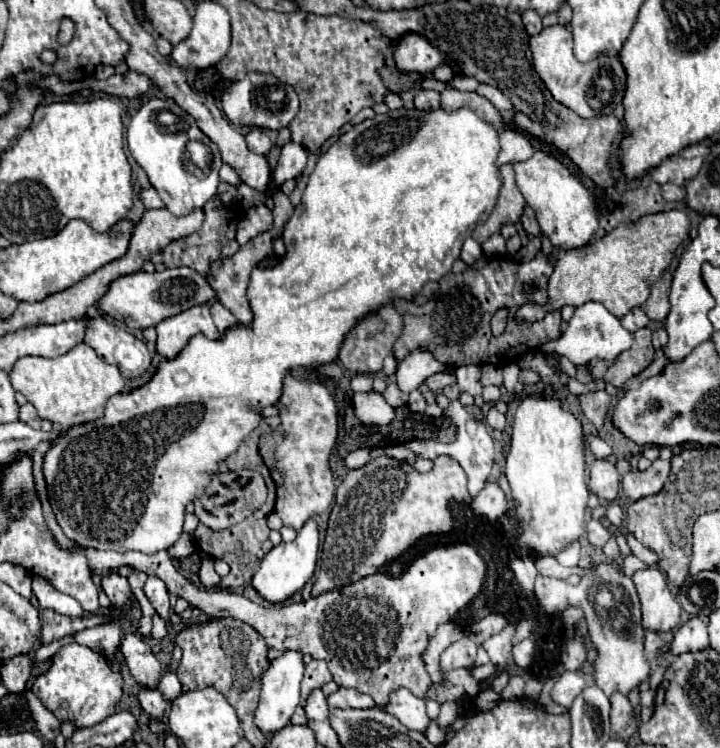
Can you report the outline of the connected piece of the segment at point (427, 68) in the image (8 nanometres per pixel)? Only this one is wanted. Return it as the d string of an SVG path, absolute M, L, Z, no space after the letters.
M408 34L398 42L394 60L404 72L426 74L442 64L442 54L420 34Z

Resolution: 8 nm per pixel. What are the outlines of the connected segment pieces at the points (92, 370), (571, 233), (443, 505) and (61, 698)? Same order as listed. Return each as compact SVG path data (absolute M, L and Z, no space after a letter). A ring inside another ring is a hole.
M84 342L76 344L70 352L58 358L20 358L10 372L10 384L16 392L26 396L26 400L38 410L40 418L50 420L62 428L102 418L106 400L118 392L124 392L124 378L120 370L104 362Z
M536 150L532 158L512 164L516 172L516 186L526 198L528 206L534 208L542 232L550 238L552 246L572 250L586 246L592 234L598 230L598 212L592 192L552 154Z
M378 456L376 460L370 460L366 466L350 470L336 490L336 504L330 512L326 540L322 548L320 574L312 594L318 596L330 590L338 590L342 586L348 586L350 582L358 582L370 574L376 574L380 566L400 558L422 536L448 534L454 526L454 518L448 506L450 498L456 498L456 500L462 498L464 502L470 500L470 494L466 490L466 474L460 468L460 464L454 462L450 456L438 456L434 460L432 470L424 474L418 472L412 466L412 462L394 460L390 456Z
M72 642L62 646L52 656L50 670L34 682L32 692L58 720L72 720L76 728L88 728L116 712L116 706L122 700L122 688L122 674L112 672L102 654L90 650L88 646Z

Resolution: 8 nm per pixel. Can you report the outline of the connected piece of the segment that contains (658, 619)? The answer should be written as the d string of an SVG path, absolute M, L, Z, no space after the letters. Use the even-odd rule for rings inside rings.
M644 568L632 574L642 604L642 626L656 632L670 632L680 624L680 604L670 592L666 574L660 568Z

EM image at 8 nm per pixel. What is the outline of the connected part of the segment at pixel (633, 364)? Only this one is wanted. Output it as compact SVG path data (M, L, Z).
M642 328L634 332L634 344L630 350L622 352L604 372L604 382L616 388L622 388L628 380L638 376L642 370L650 366L656 350L652 346L652 330Z

